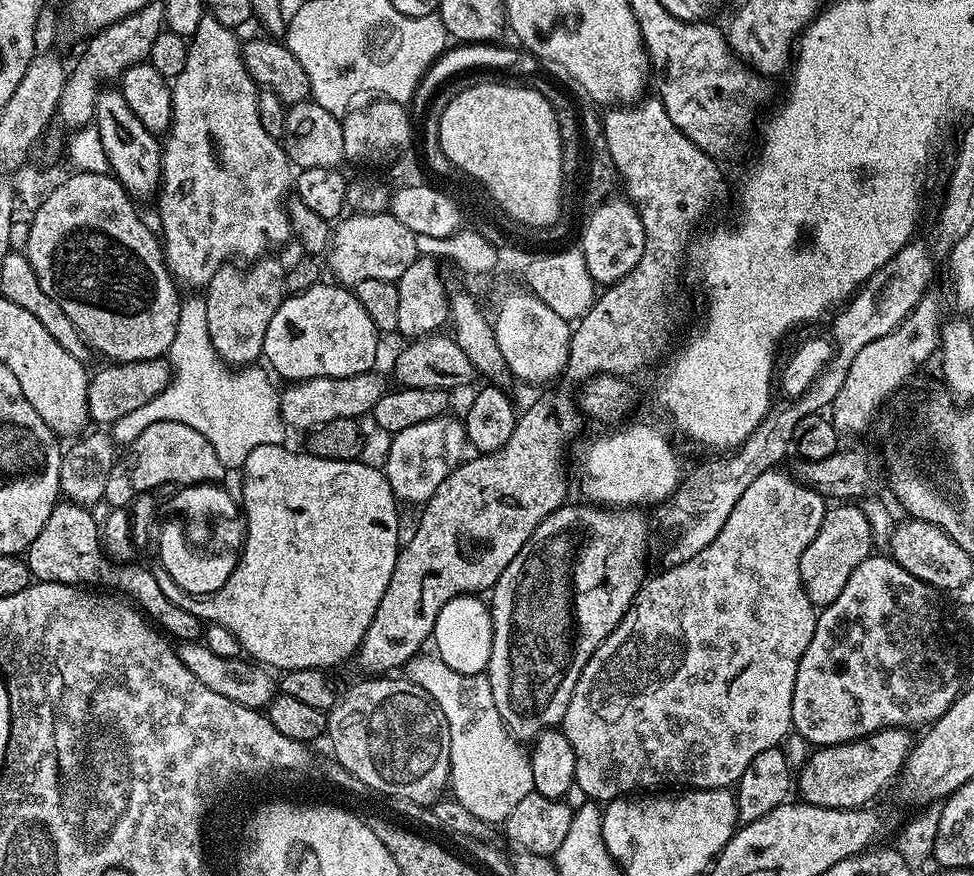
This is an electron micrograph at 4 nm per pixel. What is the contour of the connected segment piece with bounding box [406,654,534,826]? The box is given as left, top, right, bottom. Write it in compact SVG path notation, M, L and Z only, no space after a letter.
M424 655L408 661L406 676L438 705L448 723L451 795L486 826L503 825L514 806L534 791L529 749L502 722L487 675L458 674L435 655Z

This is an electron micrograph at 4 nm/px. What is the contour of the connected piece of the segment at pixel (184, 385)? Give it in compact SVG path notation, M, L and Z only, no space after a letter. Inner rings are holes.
M188 294L181 299L178 330L174 330L174 342L166 353L166 359L169 365L184 365L173 371L172 380L162 394L150 398L146 406L138 406L138 410L125 414L118 418L118 422L111 424L110 435L117 445L127 446L134 442L134 438L138 438L146 426L154 426L154 422L182 422L198 430L198 434L202 434L202 438L214 446L214 454L218 454L225 469L240 470L250 450L258 450L258 446L267 444L285 443L280 392L272 385L273 377L260 366L244 366L229 371L210 342L203 295Z

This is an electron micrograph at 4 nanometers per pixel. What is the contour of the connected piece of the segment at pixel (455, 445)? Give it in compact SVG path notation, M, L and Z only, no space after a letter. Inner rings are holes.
M445 414L430 418L430 422L422 422L418 426L410 426L410 430L402 430L391 437L392 445L388 448L388 457L382 463L384 477L390 482L390 490L396 495L401 505L416 504L423 506L429 498L442 486L452 471L465 459L466 437L464 434L464 421L459 415Z

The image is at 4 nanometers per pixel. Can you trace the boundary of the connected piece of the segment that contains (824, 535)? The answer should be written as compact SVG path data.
M852 502L837 503L837 508L829 507L822 518L822 526L818 526L818 534L800 559L800 577L806 598L817 609L822 610L838 594L842 594L842 586L850 579L850 574L862 566L866 557L873 555L874 547L870 524L860 506Z

